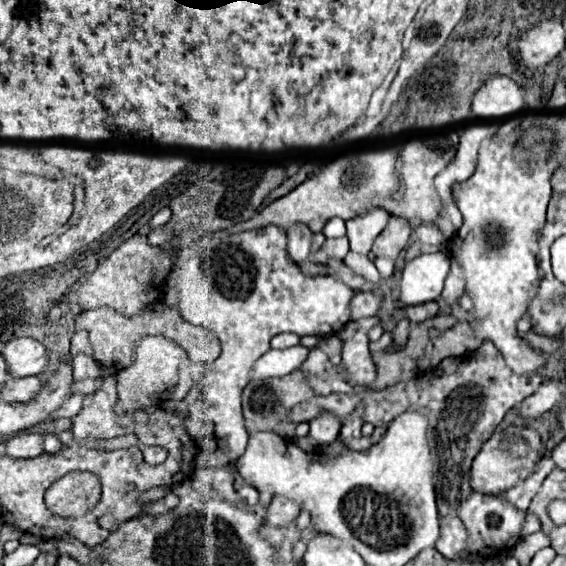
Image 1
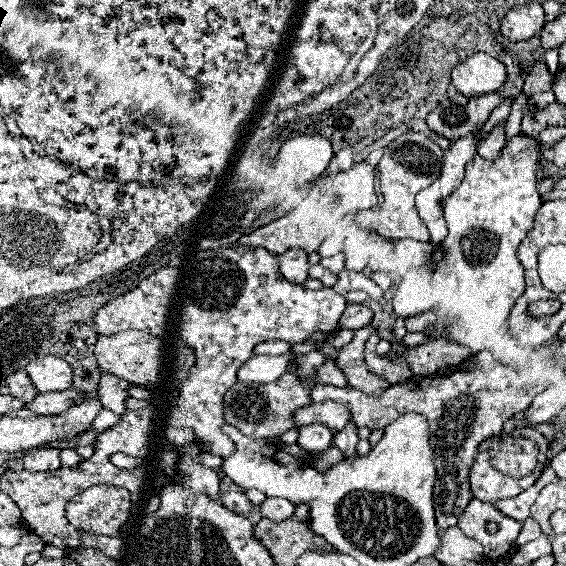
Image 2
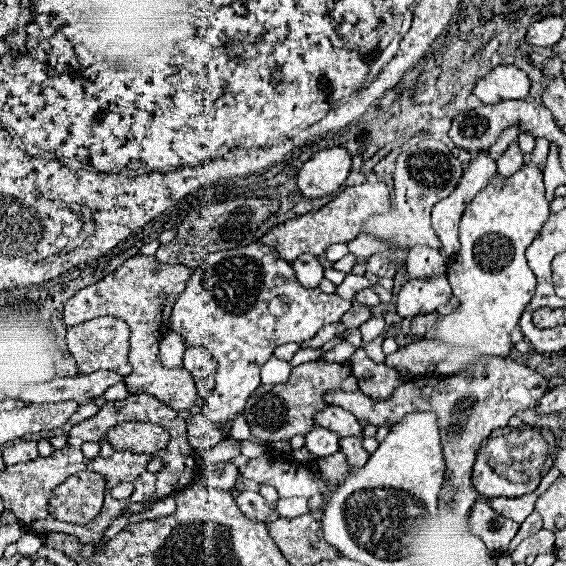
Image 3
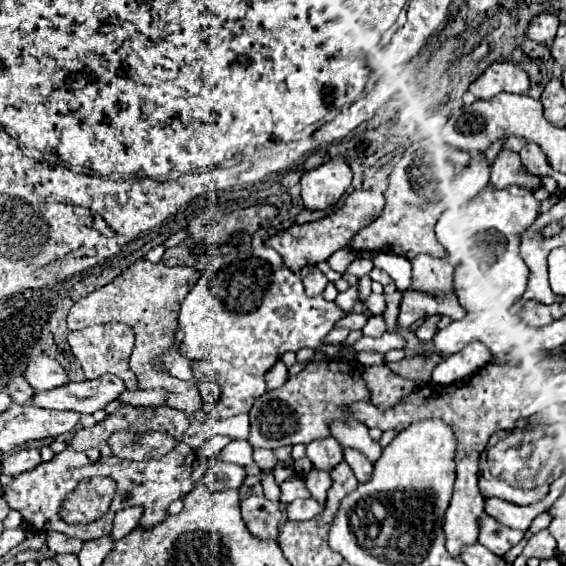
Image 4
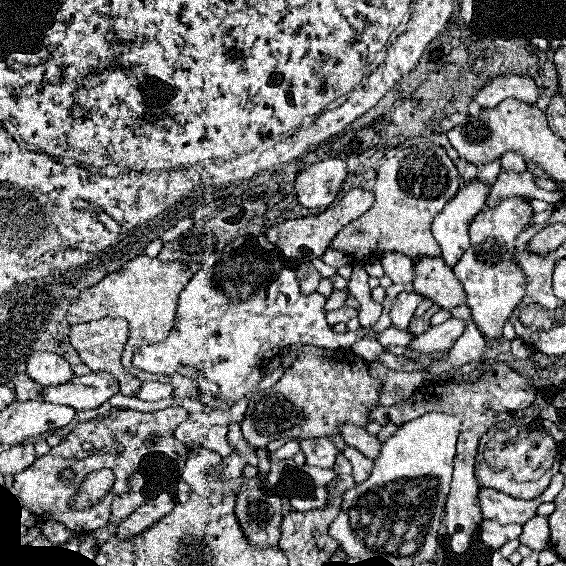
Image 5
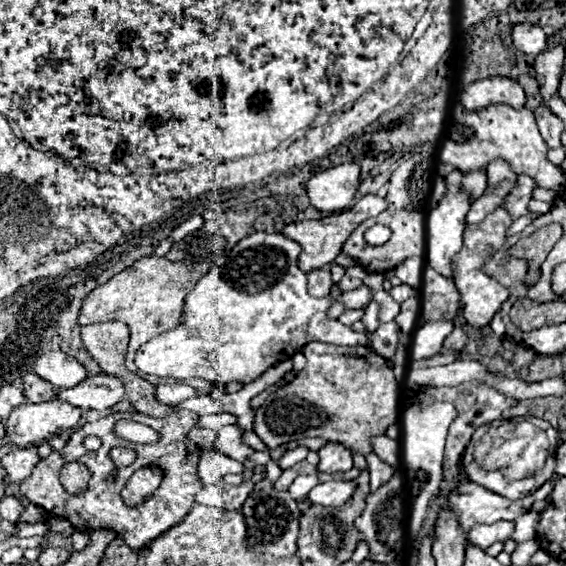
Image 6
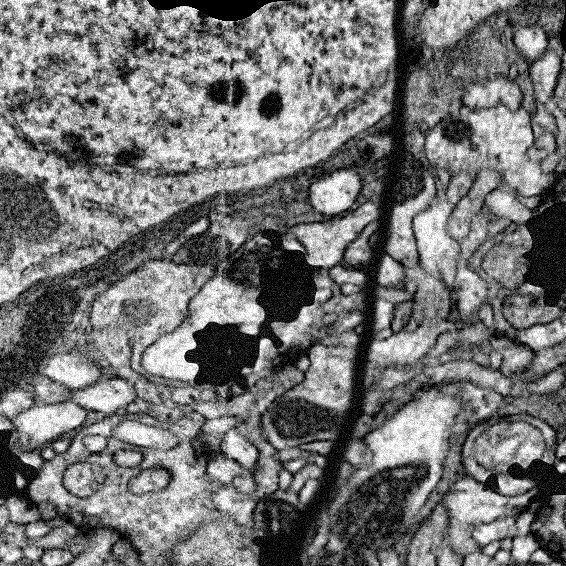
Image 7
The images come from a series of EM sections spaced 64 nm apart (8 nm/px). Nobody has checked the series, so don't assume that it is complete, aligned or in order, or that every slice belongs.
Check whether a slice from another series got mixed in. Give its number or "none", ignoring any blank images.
none

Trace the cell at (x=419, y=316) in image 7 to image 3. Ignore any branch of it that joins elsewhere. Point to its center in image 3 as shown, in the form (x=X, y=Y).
(x=423, y=262)

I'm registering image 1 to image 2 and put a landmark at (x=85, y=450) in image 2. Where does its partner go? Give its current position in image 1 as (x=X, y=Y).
(x=62, y=434)

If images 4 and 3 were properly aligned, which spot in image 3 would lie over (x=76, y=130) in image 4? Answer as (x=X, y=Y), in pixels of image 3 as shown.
(x=72, y=124)

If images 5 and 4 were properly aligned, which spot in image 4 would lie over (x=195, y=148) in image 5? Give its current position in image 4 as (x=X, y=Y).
(x=199, y=154)

